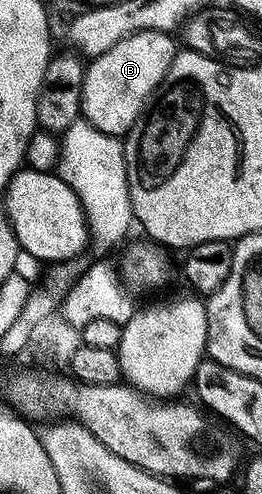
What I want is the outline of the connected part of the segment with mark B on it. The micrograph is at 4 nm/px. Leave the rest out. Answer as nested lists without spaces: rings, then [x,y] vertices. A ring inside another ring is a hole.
[[[141,31],[112,45],[108,53],[89,60],[82,90],[84,119],[104,134],[125,136],[145,112],[154,90],[164,81],[176,54],[174,38],[165,31]]]

